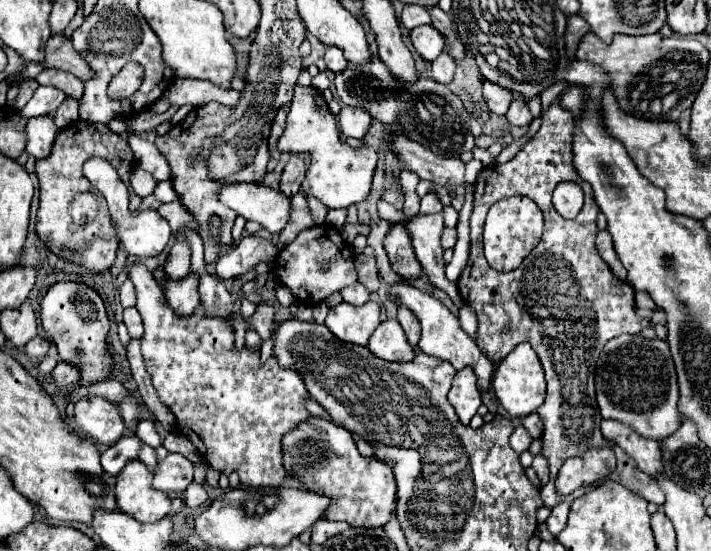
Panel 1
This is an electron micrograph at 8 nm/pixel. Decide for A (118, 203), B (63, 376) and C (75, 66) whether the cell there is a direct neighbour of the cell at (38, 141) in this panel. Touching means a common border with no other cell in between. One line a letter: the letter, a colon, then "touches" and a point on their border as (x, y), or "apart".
A: apart
B: apart
C: apart

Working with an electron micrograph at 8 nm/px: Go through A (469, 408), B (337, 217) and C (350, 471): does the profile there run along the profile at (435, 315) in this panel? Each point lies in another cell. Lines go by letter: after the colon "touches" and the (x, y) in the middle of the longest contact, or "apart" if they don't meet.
A: touches (475, 376)
B: apart
C: apart

